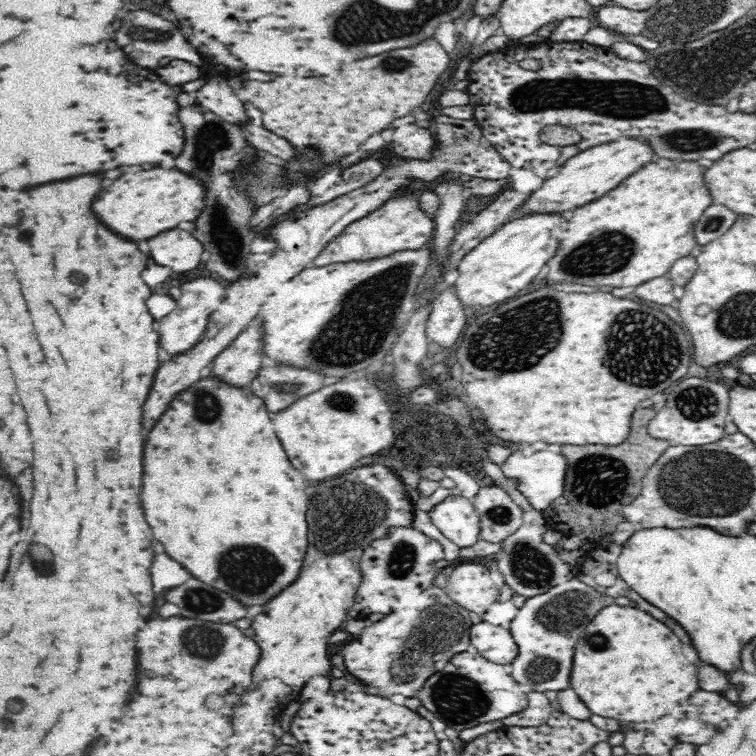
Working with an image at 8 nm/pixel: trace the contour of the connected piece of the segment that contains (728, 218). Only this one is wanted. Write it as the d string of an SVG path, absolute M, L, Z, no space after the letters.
M712 204L703 212L700 222L695 224L694 238L698 244L708 244L722 236L736 222L736 214L720 204Z

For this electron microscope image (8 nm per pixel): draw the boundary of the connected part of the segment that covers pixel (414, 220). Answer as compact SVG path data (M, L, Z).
M406 187L395 192L375 211L355 220L335 236L311 263L312 266L326 266L332 263L347 263L356 259L374 259L390 255L394 251L418 250L429 245L434 235L436 219L420 206L420 192Z

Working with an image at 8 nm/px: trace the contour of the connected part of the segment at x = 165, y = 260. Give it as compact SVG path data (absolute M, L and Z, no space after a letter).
M180 228L160 232L160 236L154 236L148 242L152 258L158 264L166 264L176 272L188 272L196 268L204 252L200 240Z

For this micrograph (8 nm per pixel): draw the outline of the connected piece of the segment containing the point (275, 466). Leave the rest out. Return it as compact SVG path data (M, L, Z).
M206 371L198 380L186 387L182 392L178 392L164 410L164 416L158 418L154 428L148 432L146 446L144 446L144 474L142 474L142 510L144 516L154 530L154 536L164 544L168 556L172 556L176 562L180 562L184 568L192 572L202 582L208 582L216 588L224 588L226 592L232 592L238 600L246 604L264 604L272 596L276 596L282 588L288 586L298 576L304 550L306 550L306 510L308 510L308 498L306 498L306 480L296 470L288 454L284 452L272 424L271 413L268 414L268 407L262 397L254 394L254 391L246 390L244 387L236 387L230 383L224 383L224 379L216 378L209 371Z

